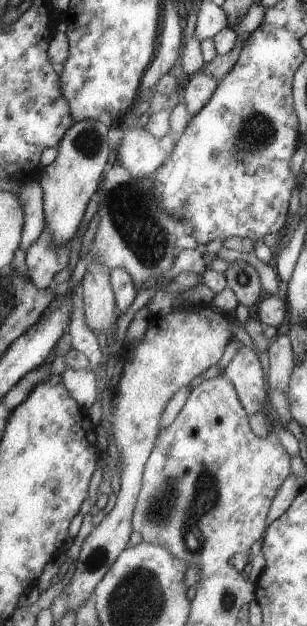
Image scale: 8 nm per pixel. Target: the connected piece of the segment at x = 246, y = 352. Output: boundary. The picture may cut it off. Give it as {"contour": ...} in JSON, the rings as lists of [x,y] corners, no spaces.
{"contour":[[[240,345],[238,354],[223,370],[222,376],[234,385],[242,406],[253,415],[262,410],[269,389],[258,355],[251,348]]]}

